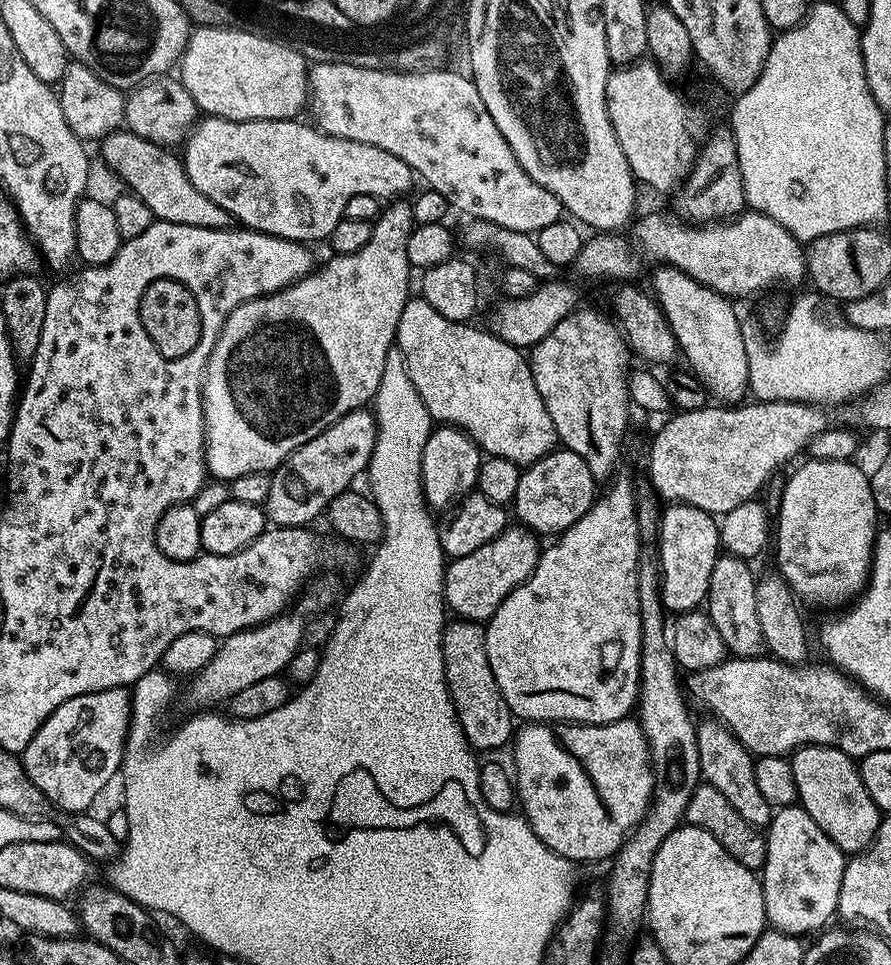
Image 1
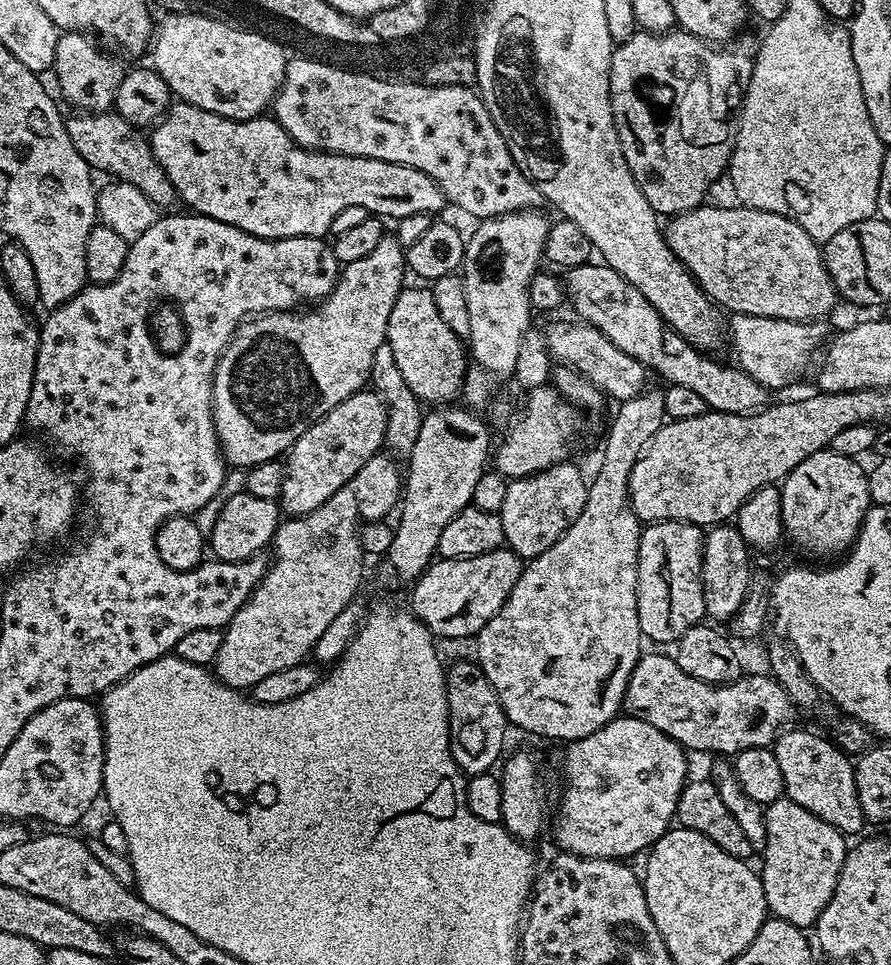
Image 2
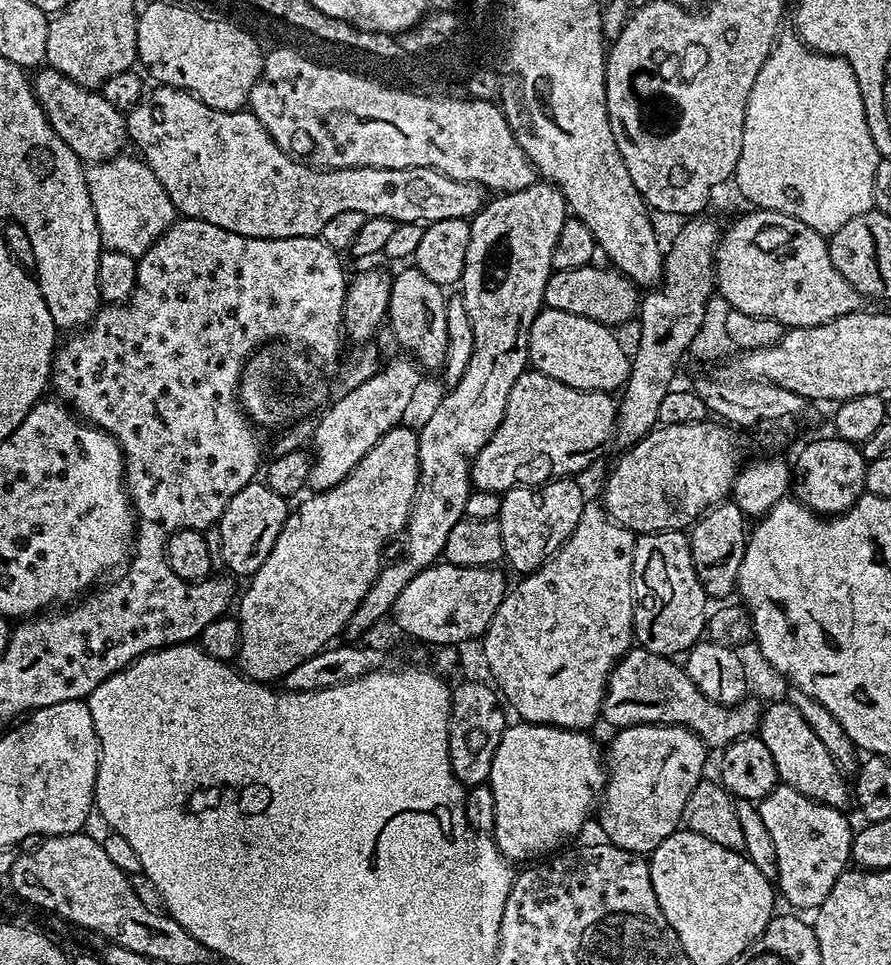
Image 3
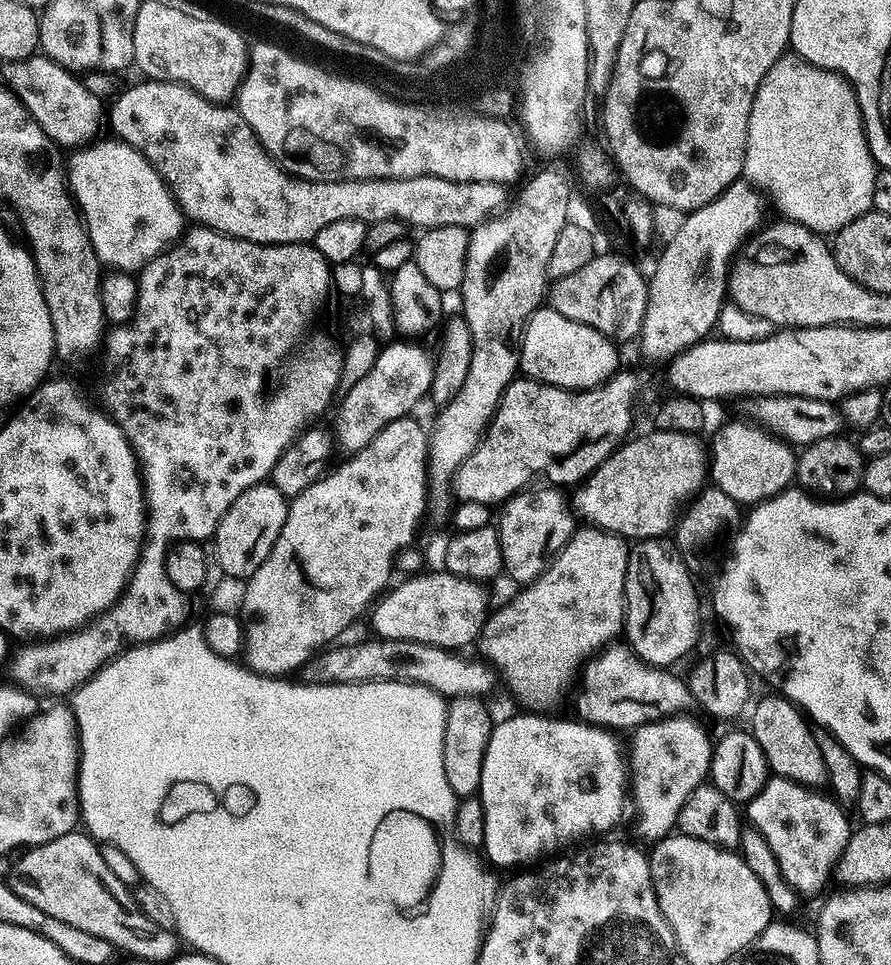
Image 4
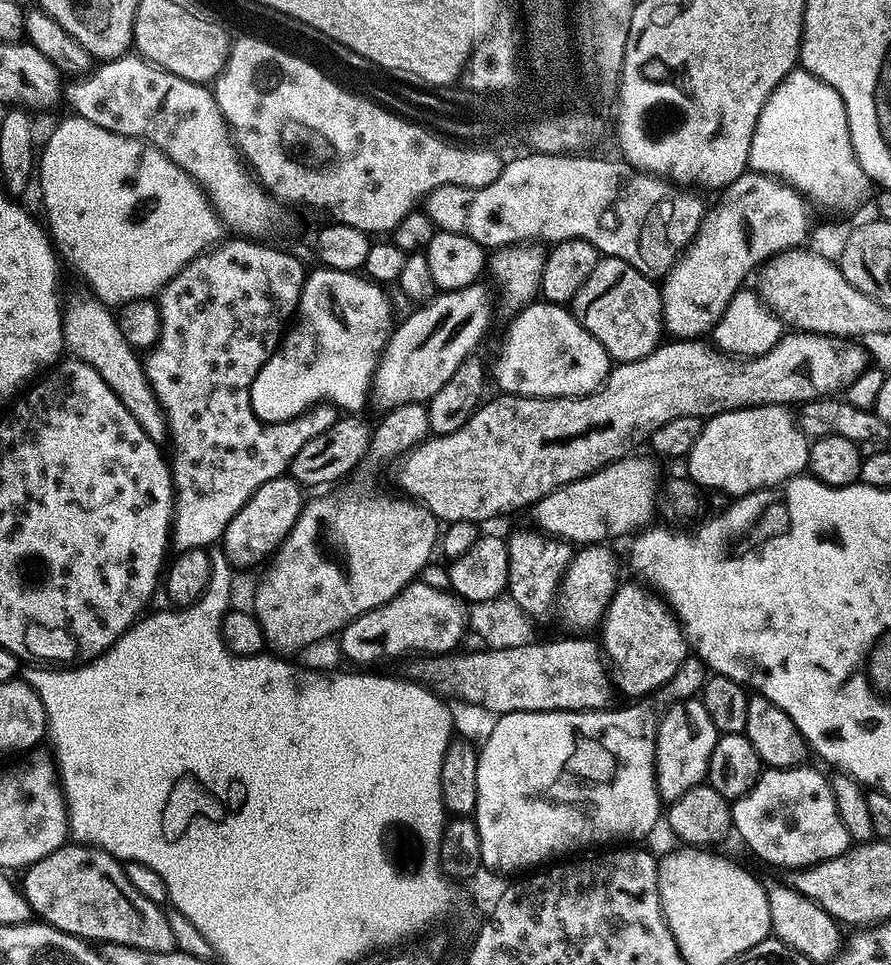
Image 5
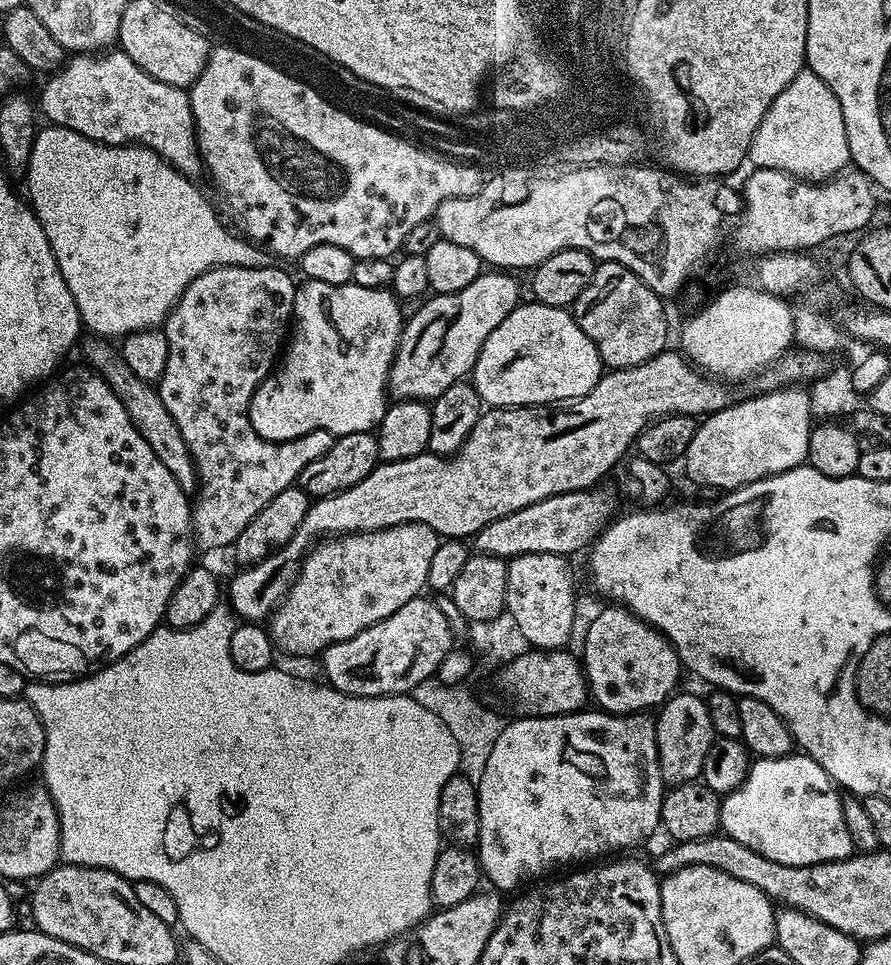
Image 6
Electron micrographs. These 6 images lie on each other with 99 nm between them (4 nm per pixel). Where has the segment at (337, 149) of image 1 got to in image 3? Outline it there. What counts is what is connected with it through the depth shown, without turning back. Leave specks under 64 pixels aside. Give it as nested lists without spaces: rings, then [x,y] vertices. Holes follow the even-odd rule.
[[[156,86],[153,89],[149,96],[147,93],[133,108],[127,109],[127,139],[136,143],[137,150],[135,149],[135,151],[148,165],[149,170],[156,175],[158,182],[162,182],[170,202],[176,207],[176,211],[181,217],[210,222],[214,226],[222,226],[222,230],[230,230],[234,234],[242,234],[250,238],[277,240],[278,238],[319,236],[322,226],[326,226],[326,222],[330,222],[330,218],[335,218],[337,214],[343,214],[346,210],[358,210],[366,218],[381,216],[401,224],[416,223],[423,225],[425,222],[440,219],[468,220],[475,216],[486,203],[485,189],[481,188],[479,184],[468,184],[465,180],[455,180],[446,174],[435,172],[433,168],[403,168],[402,170],[394,170],[393,168],[314,168],[312,165],[304,163],[303,160],[297,160],[295,156],[283,152],[270,138],[270,134],[264,129],[262,122],[258,122],[258,118],[250,110],[223,112],[206,106],[206,102],[202,102],[198,97],[192,96],[189,92],[184,92],[180,88]]]

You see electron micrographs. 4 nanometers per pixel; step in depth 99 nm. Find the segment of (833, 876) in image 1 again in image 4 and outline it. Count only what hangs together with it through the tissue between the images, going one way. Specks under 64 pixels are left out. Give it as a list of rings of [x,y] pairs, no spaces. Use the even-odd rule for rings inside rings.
[[[783,778],[769,779],[764,789],[746,805],[751,827],[769,843],[786,882],[804,896],[823,890],[848,845],[850,827],[843,811],[831,795],[823,796],[815,787]]]

